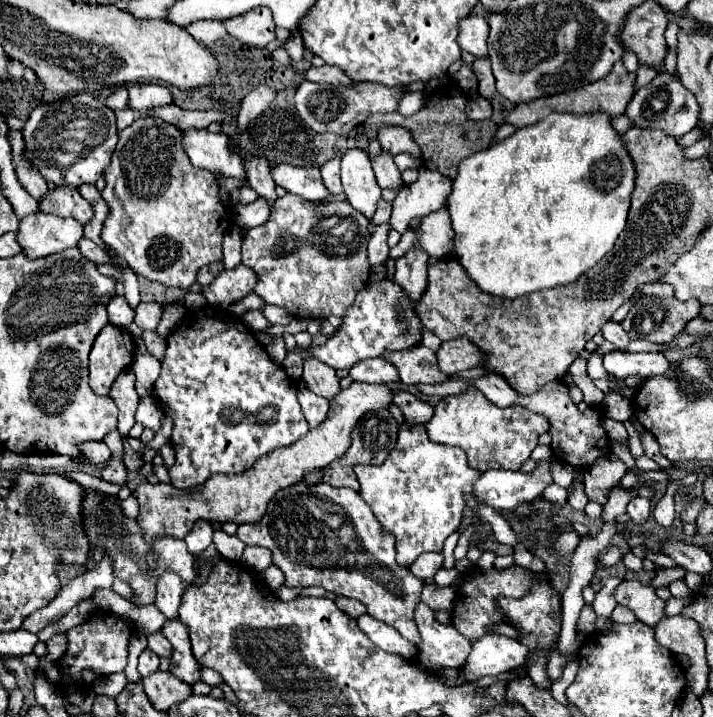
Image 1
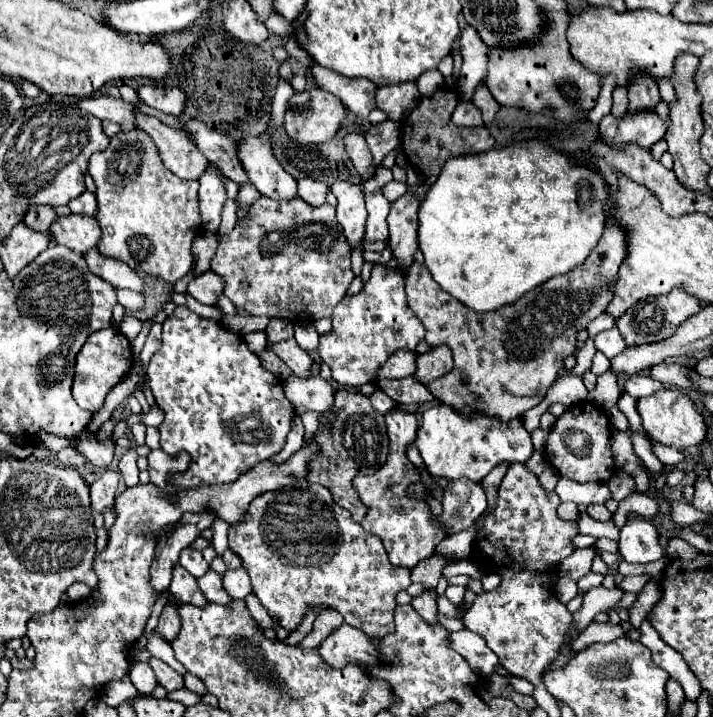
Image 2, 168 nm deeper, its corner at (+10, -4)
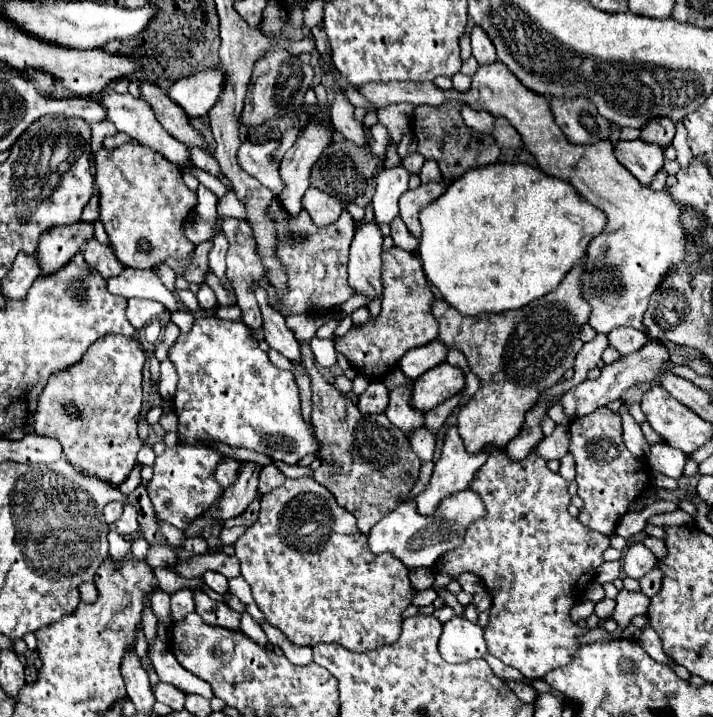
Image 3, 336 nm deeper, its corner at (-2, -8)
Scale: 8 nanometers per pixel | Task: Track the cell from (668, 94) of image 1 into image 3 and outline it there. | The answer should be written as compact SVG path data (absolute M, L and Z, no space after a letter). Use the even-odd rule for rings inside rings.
M618 140L614 146L616 160L630 170L644 186L650 186L652 176L664 164L664 150L658 144L644 144L644 140Z

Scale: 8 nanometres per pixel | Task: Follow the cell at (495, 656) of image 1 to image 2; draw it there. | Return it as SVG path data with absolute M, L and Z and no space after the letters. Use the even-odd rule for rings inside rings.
M464 628L458 632L450 632L448 642L450 642L450 648L454 648L460 656L468 660L468 664L472 664L472 668L476 668L476 672L480 672L482 676L494 674L498 660L496 660L496 654L484 644L482 636L476 636L468 628Z

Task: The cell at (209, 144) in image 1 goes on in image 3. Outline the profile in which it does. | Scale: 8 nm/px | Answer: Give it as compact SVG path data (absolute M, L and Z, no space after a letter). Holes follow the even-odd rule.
M104 92L104 94L100 94L98 100L106 106L106 110L108 110L108 120L112 120L114 126L116 126L120 132L128 134L128 136L134 138L138 144L150 146L152 150L160 152L166 160L170 160L172 164L178 166L178 170L182 172L184 184L186 184L188 188L192 188L192 190L198 188L200 182L198 182L198 178L190 172L190 168L194 168L194 164L192 164L192 160L190 160L190 150L188 150L182 142L178 142L174 136L170 136L168 132L164 132L162 124L156 120L152 108L148 108L148 102L138 100L138 98L134 98L132 94L118 94L118 92Z

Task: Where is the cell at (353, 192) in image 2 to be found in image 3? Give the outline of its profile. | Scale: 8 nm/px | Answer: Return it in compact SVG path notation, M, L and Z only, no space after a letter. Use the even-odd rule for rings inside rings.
M364 222L356 226L356 234L348 260L348 282L356 294L366 294L370 300L382 292L380 282L380 254L382 232L376 222Z

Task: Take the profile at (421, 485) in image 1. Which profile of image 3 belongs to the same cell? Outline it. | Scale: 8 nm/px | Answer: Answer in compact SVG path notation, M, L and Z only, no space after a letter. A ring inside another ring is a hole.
M396 388L390 392L390 406L386 408L388 420L406 436L424 426L424 412L416 412L416 408L410 404L410 398L412 392L408 392L408 388Z

